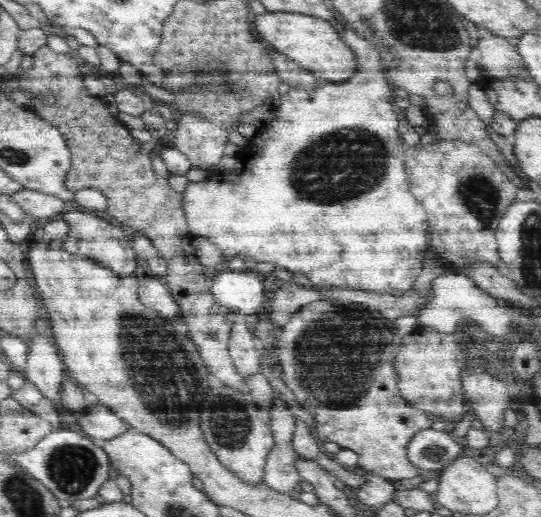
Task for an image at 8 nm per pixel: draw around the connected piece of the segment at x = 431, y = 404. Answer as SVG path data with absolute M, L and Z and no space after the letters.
M420 325L416 331L403 335L395 353L396 387L400 395L416 410L427 412L433 418L441 418L448 425L460 421L466 413L466 397L461 388L461 371L464 367L463 345L454 335Z

